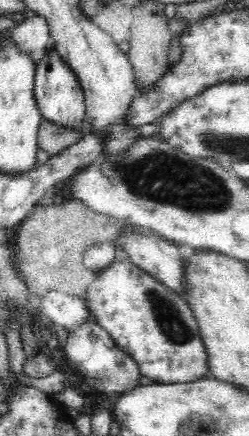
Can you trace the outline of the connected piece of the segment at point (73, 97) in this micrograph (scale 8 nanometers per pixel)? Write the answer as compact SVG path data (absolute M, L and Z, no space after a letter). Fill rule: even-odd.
M57 50L49 56L43 56L37 61L37 70L34 75L34 100L42 118L68 130L80 127L85 120L84 93L77 77L66 64Z

